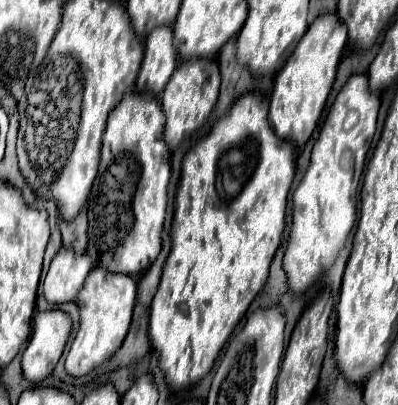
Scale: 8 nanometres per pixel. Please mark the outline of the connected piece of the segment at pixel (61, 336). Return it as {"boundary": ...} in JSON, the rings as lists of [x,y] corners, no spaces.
{"boundary":[[[61,310],[37,312],[33,318],[33,334],[23,352],[23,376],[29,382],[45,380],[59,362],[71,332],[71,318]]]}

